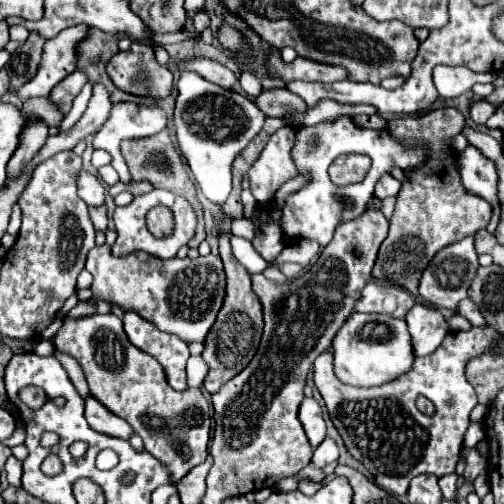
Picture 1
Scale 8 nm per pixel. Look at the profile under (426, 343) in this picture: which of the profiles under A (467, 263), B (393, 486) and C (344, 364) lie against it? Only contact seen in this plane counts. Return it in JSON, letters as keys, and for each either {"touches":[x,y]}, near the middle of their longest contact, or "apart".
{"A":{"touches":[429,305]},"B":{"touches":[435,349]},"C":{"touches":[410,337]}}

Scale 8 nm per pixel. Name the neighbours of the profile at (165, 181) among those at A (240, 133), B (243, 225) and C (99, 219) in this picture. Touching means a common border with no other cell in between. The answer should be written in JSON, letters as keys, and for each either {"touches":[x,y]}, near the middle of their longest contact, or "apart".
{"A":{"touches":[181,155]},"B":"apart","C":"apart"}

